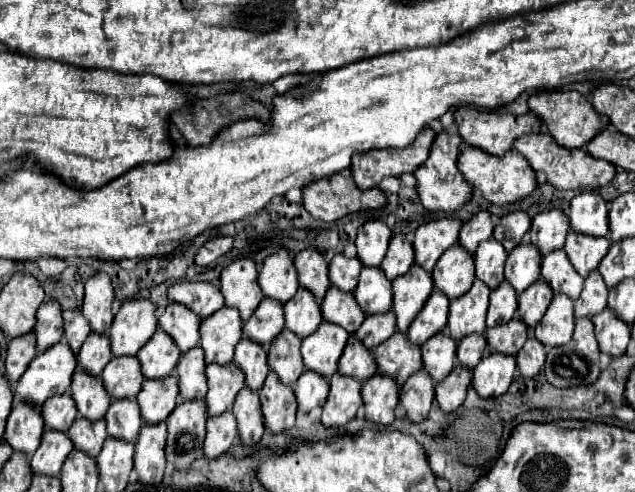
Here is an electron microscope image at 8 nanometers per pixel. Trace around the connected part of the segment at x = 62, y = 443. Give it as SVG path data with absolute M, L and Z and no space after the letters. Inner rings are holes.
M46 430L42 436L40 448L32 456L32 470L38 474L58 476L62 470L62 464L66 456L74 450L70 438L66 432L58 430Z

